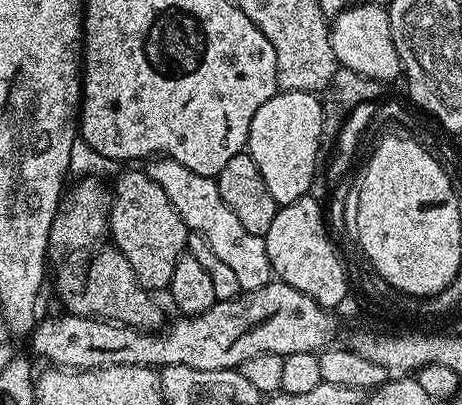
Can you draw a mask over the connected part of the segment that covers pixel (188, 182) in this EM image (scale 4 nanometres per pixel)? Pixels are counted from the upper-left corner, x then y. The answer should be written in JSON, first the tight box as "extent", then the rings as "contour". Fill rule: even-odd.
{"extent":[145,156,273,291],"contour":[[[166,156],[156,157],[146,163],[145,169],[149,177],[157,180],[161,188],[165,188],[165,196],[177,208],[177,216],[186,224],[188,231],[205,236],[209,240],[209,248],[228,266],[237,276],[240,291],[265,288],[273,280],[269,252],[263,243],[264,235],[248,232],[241,220],[233,216],[229,204],[221,200],[219,183],[216,179],[206,178],[197,172],[189,172],[185,164],[177,164],[177,160]]]}

